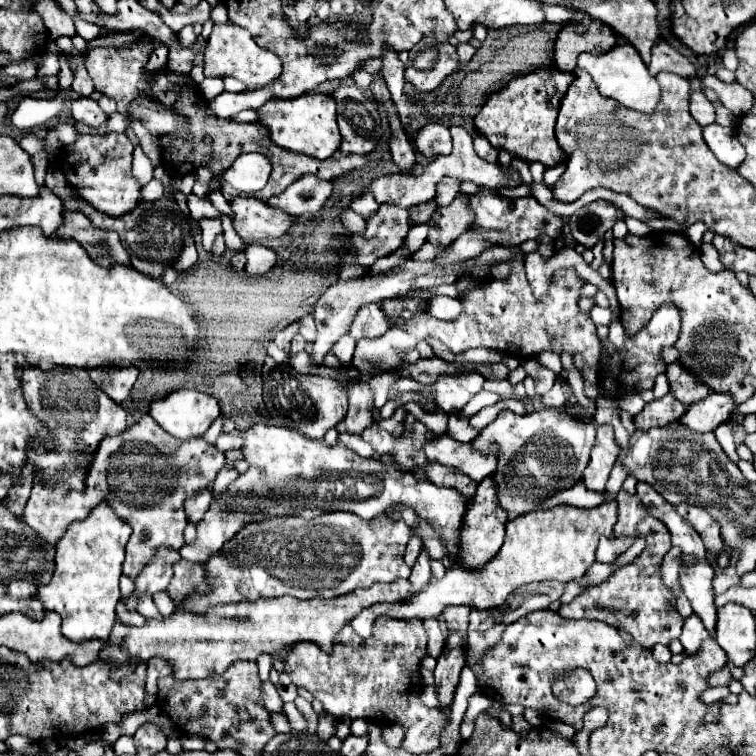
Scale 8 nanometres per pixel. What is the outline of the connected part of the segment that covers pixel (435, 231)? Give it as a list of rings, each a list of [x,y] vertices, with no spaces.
[[[459,195],[455,201],[447,207],[439,207],[429,223],[429,235],[427,241],[435,247],[451,247],[453,241],[465,233],[465,229],[471,225],[473,213],[469,209],[467,197]]]

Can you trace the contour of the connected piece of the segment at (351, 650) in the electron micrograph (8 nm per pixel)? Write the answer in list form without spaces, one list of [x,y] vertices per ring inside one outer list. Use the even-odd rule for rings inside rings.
[[[379,617],[375,621],[375,631],[369,639],[361,637],[345,625],[335,639],[333,651],[323,653],[317,645],[301,641],[287,651],[283,659],[285,671],[297,687],[305,687],[315,699],[319,699],[327,713],[335,717],[367,719],[371,723],[401,723],[405,727],[403,749],[409,753],[431,753],[439,747],[439,735],[449,721],[449,709],[427,709],[409,707],[409,697],[419,693],[417,681],[417,657],[423,657],[428,642],[427,633],[421,621],[397,621],[389,617]],[[401,631],[401,633],[389,633]],[[363,649],[363,653],[359,653]]]

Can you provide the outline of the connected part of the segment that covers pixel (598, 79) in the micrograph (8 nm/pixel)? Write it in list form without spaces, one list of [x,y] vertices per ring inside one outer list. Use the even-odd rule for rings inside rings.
[[[629,43],[617,45],[615,49],[603,53],[603,57],[583,53],[583,55],[579,55],[577,67],[591,75],[591,79],[599,85],[601,95],[619,101],[621,105],[625,105],[629,109],[635,109],[635,111],[641,111],[641,113],[653,113],[653,109],[657,107],[657,103],[661,99],[657,79],[647,71],[639,53],[635,53],[635,49]]]

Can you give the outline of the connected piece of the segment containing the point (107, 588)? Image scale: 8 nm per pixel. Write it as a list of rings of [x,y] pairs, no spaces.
[[[101,501],[83,521],[75,521],[57,541],[55,573],[49,585],[39,587],[39,599],[47,611],[63,617],[63,635],[71,641],[101,639],[107,641],[117,621],[115,605],[119,603],[119,577],[125,559],[125,545],[131,535],[131,525]]]

